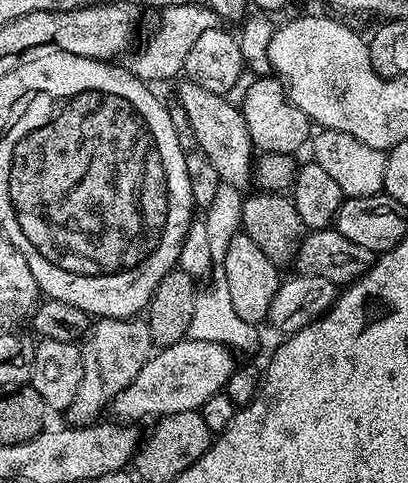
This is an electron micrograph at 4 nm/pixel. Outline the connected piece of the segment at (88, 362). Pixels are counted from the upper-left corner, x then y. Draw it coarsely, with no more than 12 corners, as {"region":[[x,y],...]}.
{"region":[[143,318],[96,319],[66,412],[91,425],[154,353]]}

